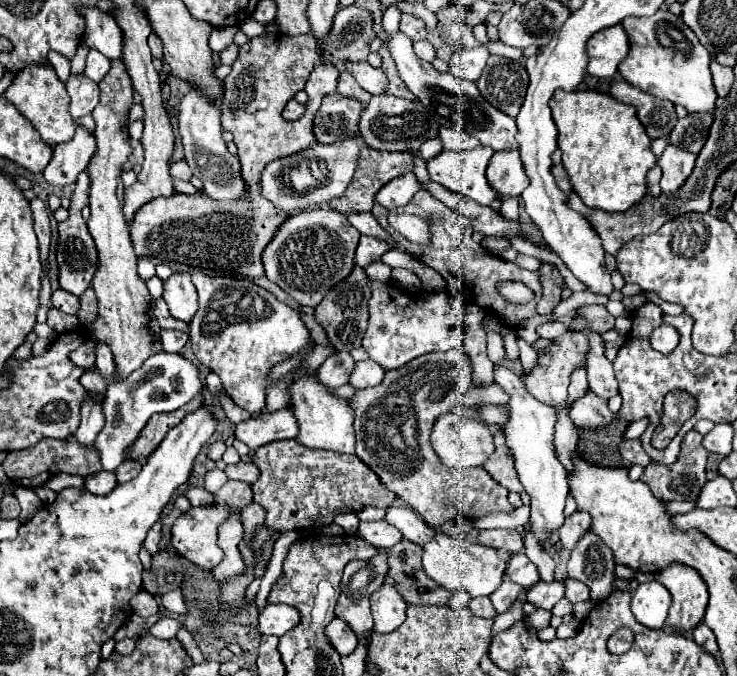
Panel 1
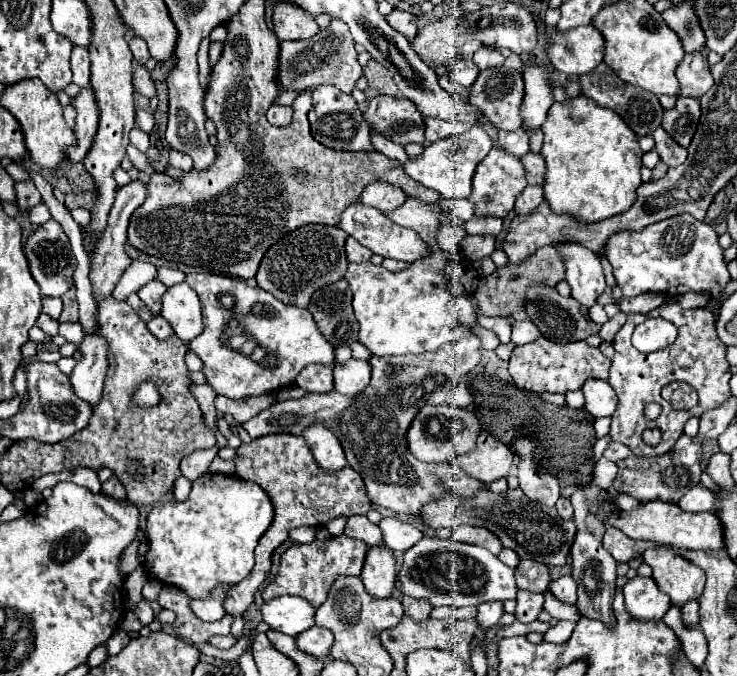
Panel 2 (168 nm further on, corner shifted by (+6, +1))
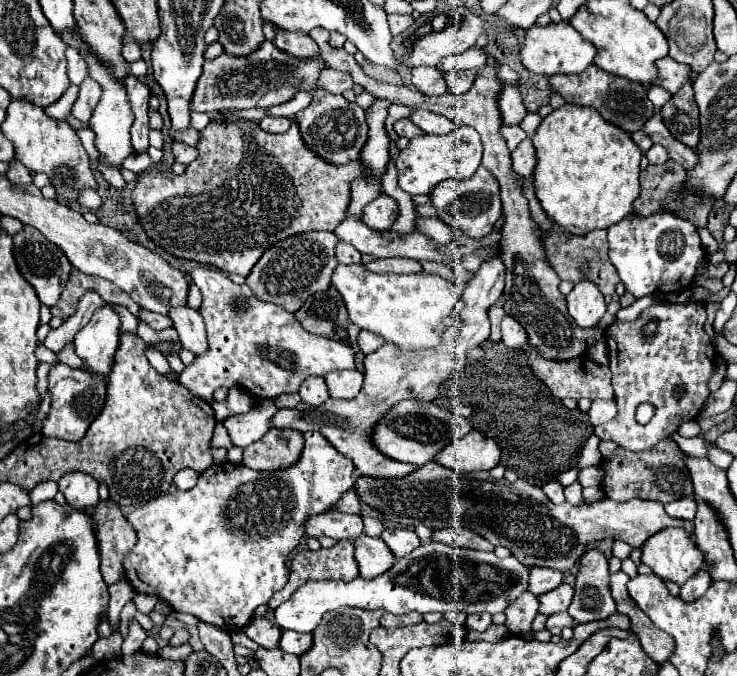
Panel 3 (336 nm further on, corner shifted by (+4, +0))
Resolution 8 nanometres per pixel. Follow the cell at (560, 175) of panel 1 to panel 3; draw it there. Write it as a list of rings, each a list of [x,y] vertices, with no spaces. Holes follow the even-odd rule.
[[[525,139],[519,149],[515,149],[511,153],[511,159],[513,159],[513,171],[523,175],[523,177],[533,177],[533,171],[535,171],[535,147],[531,143],[531,139]]]

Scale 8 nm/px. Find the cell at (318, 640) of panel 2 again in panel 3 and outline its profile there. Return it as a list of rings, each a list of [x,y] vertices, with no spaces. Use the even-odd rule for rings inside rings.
[[[283,631],[281,641],[279,641],[279,649],[283,649],[285,653],[303,655],[303,651],[309,651],[311,649],[311,639],[313,639],[313,633]]]

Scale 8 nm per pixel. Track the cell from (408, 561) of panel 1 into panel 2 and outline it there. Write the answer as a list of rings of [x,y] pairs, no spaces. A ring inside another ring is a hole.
[[[401,598],[401,604],[403,604],[403,616],[415,618],[415,620],[427,620],[429,618],[429,612],[431,612],[429,604],[417,602],[413,598]]]

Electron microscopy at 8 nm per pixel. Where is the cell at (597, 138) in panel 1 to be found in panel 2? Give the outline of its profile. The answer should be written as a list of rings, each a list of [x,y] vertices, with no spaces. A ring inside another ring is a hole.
[[[577,96],[565,102],[555,102],[549,112],[545,124],[541,124],[545,134],[541,156],[545,158],[545,182],[543,182],[543,198],[549,202],[553,214],[571,214],[581,224],[601,222],[615,214],[629,210],[629,206],[637,198],[637,188],[641,186],[641,148],[637,136],[613,114],[613,110],[605,110],[595,102],[589,102],[585,96]]]

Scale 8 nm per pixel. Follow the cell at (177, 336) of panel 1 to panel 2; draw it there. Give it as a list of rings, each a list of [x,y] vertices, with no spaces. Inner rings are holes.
[[[159,314],[159,316],[155,316],[153,320],[149,320],[147,322],[147,328],[155,334],[155,338],[169,338],[171,334],[173,334],[173,328],[171,328],[171,324]]]

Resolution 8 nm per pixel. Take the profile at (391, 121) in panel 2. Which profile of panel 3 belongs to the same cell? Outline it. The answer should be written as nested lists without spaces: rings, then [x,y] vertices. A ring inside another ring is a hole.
[[[411,117],[399,119],[399,121],[395,123],[395,131],[397,131],[397,135],[409,137],[409,139],[413,139],[413,137],[419,137],[419,135],[423,135],[423,131],[421,131],[419,127],[415,127],[415,123],[411,123]]]

